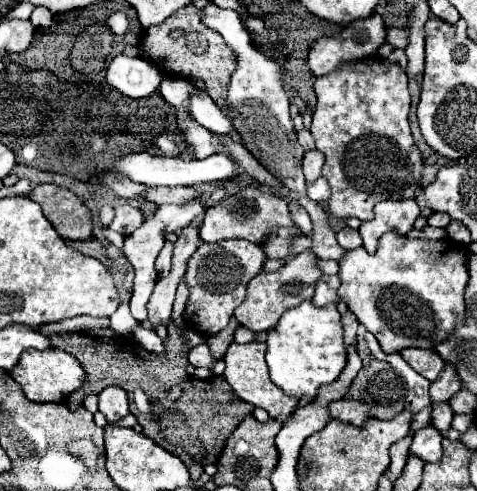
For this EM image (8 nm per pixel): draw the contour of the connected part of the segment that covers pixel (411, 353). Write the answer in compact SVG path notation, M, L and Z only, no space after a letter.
M403 348L399 354L403 356L403 360L409 362L411 368L415 368L431 382L439 378L439 372L445 368L439 354L435 354L435 350L429 350L429 348Z

